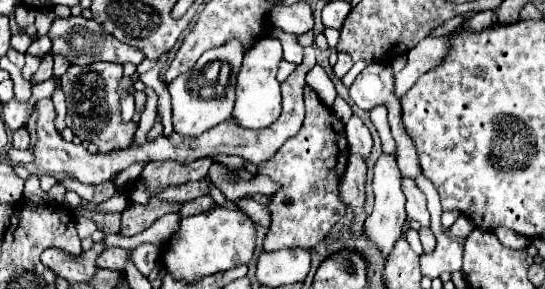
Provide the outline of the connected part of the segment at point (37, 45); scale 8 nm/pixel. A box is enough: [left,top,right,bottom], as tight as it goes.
[29,36,51,56]

